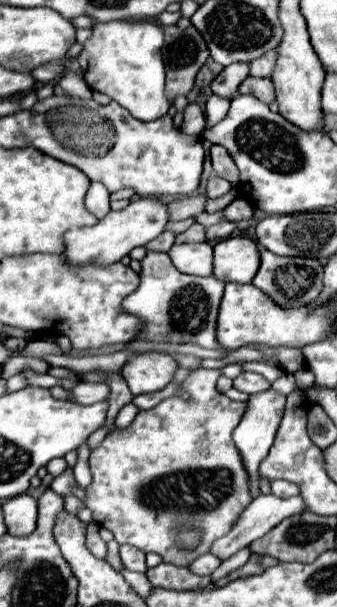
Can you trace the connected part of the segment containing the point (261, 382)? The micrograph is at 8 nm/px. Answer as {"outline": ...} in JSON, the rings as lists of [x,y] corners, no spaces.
{"outline":[[[240,373],[236,379],[234,379],[234,387],[238,389],[238,391],[244,391],[244,393],[248,393],[248,395],[252,395],[252,393],[260,393],[260,391],[266,391],[266,389],[270,389],[270,383],[262,377],[262,375],[258,375],[258,373]]]}

